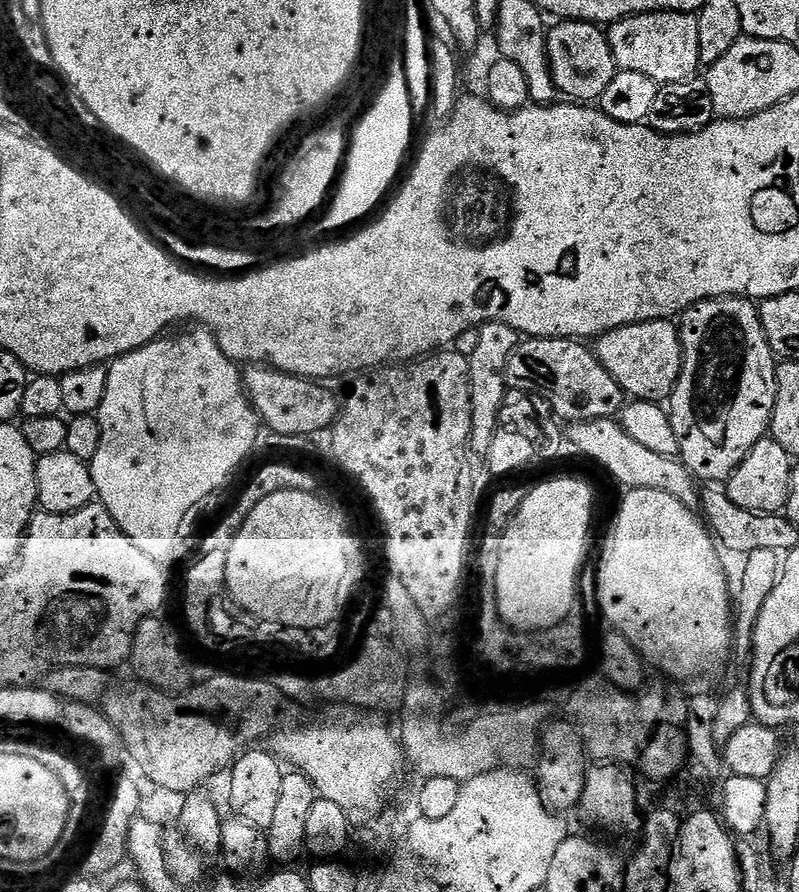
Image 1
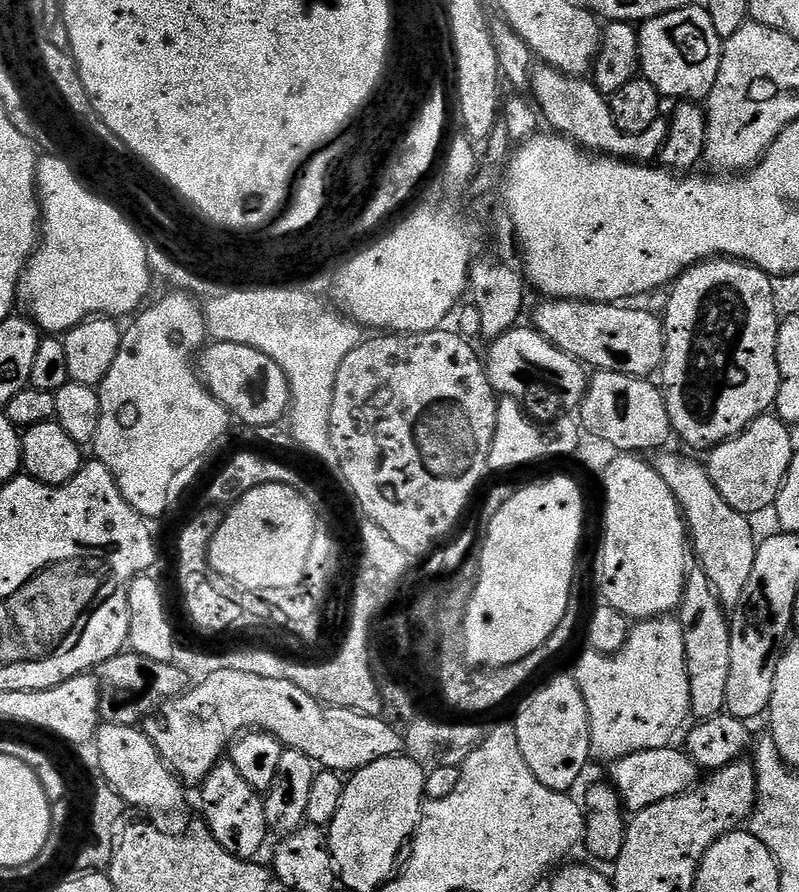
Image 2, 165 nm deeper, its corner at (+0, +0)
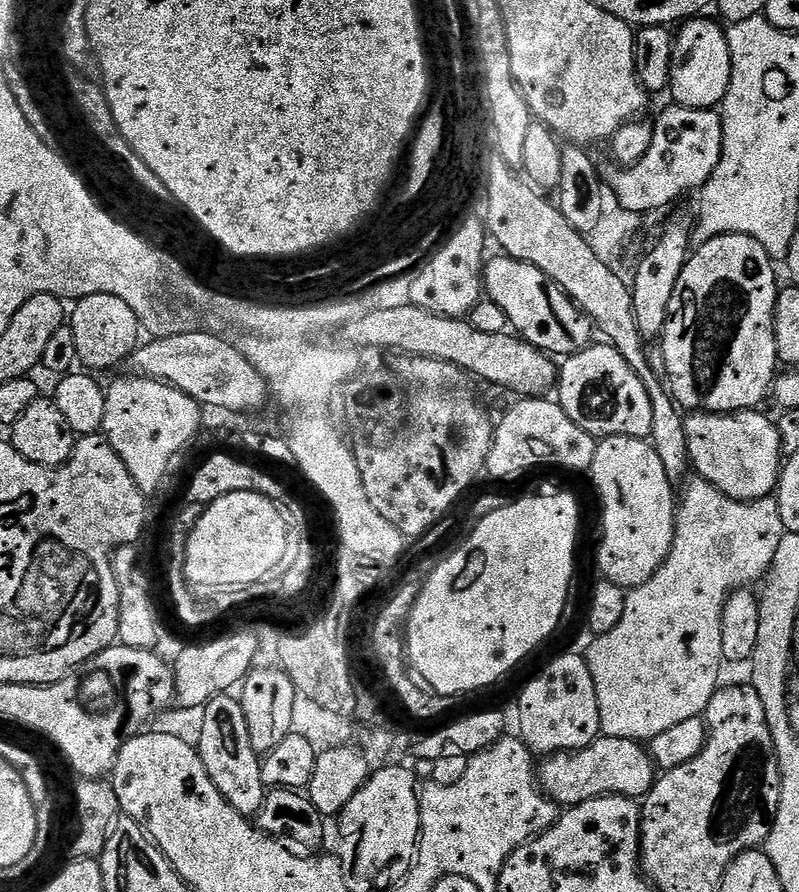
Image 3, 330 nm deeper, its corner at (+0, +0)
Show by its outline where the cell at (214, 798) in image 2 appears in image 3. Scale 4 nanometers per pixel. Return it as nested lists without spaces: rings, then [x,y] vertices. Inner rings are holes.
[[[235,695],[216,696],[204,705],[204,717],[200,720],[200,744],[198,751],[202,758],[202,766],[206,766],[206,774],[210,774],[210,782],[218,786],[218,794],[238,810],[238,814],[252,818],[264,807],[266,789],[262,782],[260,762],[261,753],[254,750],[250,742],[250,730],[246,726],[246,714],[242,714],[242,706]]]

